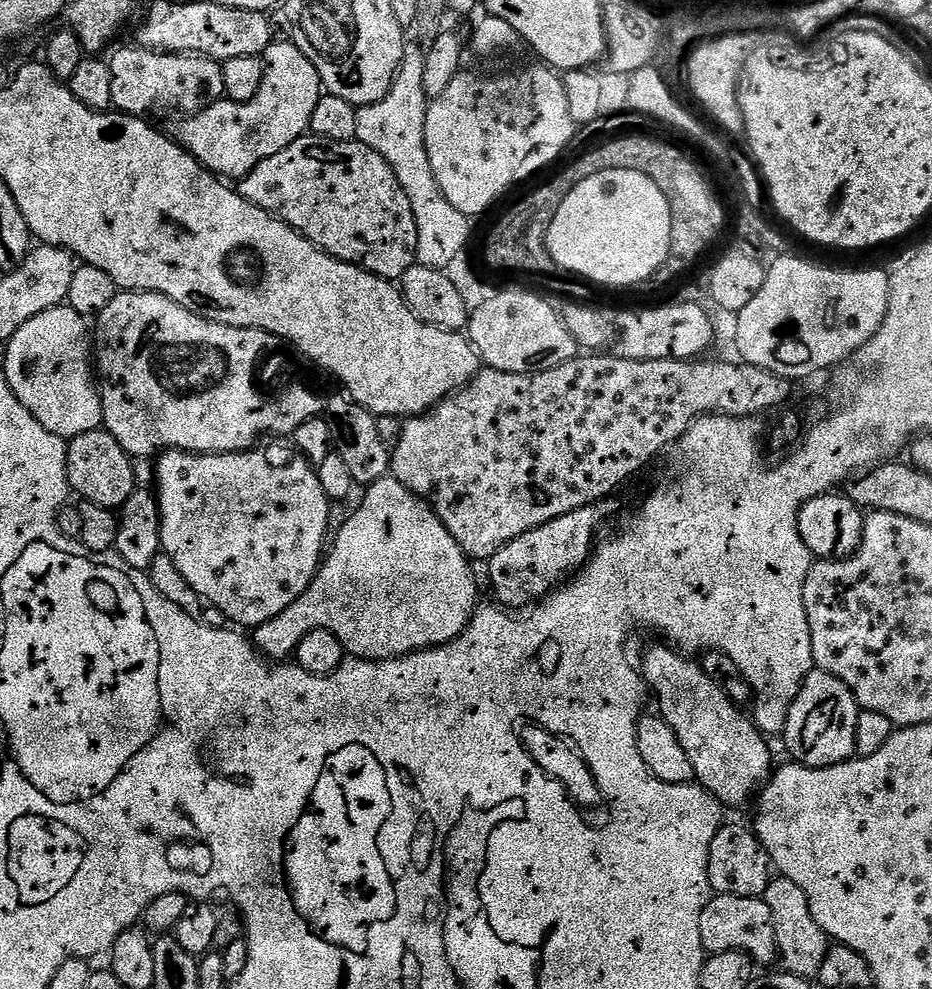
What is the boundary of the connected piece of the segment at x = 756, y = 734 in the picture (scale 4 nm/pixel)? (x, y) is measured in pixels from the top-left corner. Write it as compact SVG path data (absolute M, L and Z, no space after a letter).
M656 643L660 644L654 645L644 656L642 675L651 695L653 692L657 702L660 703L659 715L664 717L664 721L674 730L674 734L678 734L678 742L682 742L682 750L686 750L686 755L690 757L698 784L708 791L705 793L721 805L729 804L732 808L742 807L748 799L751 801L768 783L774 771L772 752L768 749L769 741L749 717L747 720L740 713L743 711L733 704L723 687L717 681L710 679L697 661L696 664L692 661L695 659L681 654L675 647L669 646L667 643Z

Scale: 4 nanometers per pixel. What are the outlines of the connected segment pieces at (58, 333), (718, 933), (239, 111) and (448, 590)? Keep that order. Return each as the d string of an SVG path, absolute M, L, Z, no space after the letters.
M61 306L51 308L38 318L30 318L14 338L8 340L8 353L6 354L6 366L2 375L8 379L10 390L54 434L65 438L81 436L87 432L97 431L104 423L104 411L100 401L100 389L97 377L94 375L94 348L90 343L90 324L85 317L79 316L73 308Z
M713 895L702 910L702 946L705 953L744 952L757 965L777 959L774 922L770 908L762 898L734 898Z
M274 42L263 54L266 78L262 90L245 104L223 99L206 110L185 115L174 131L180 147L188 151L209 172L232 182L243 180L258 162L274 158L290 142L309 131L308 123L322 95L320 75L316 67L291 42Z
M395 478L379 480L367 485L358 514L343 526L334 550L323 557L310 586L278 618L255 629L255 647L265 657L280 662L295 653L298 642L310 630L330 630L342 642L345 653L358 660L393 660L423 648L441 647L464 633L477 610L472 567L473 561L454 542L430 505Z

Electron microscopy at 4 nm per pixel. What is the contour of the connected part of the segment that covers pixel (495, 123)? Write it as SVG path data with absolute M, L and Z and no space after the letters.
M539 63L532 64L529 68L520 68L517 72L504 72L501 76L475 76L468 70L462 70L446 86L446 91L431 101L426 110L426 154L430 158L430 170L434 170L434 178L438 178L438 186L442 186L442 194L446 194L446 202L454 206L463 216L475 218L483 214L487 208L492 208L515 184L531 178L535 172L543 170L547 164L552 164L568 148L568 143L575 138L578 132L578 125L570 114L570 99L567 97L566 86L564 85L561 73Z

